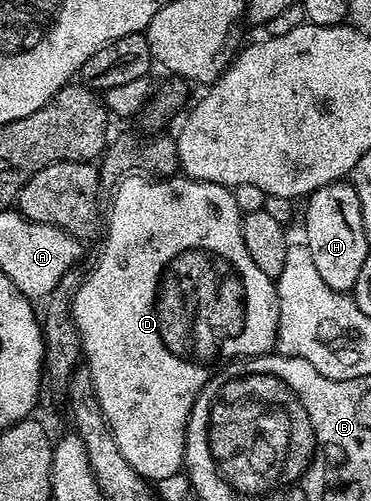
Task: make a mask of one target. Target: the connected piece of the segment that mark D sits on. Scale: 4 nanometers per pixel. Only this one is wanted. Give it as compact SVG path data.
M127 176L118 183L114 191L115 199L111 202L111 219L107 222L107 239L103 242L103 251L100 252L91 274L89 270L84 277L73 300L73 316L83 341L82 357L86 366L91 369L95 395L111 434L115 437L117 448L142 478L157 484L184 469L187 418L201 388L206 386L217 367L232 360L255 358L259 354L270 354L275 350L275 337L279 327L279 292L273 279L265 276L265 272L261 272L261 268L253 264L253 256L249 256L249 248L245 248L245 240L241 236L243 219L235 202L235 195L228 187L212 182L196 182L186 176L167 176L159 180L163 182L151 181L155 180L148 180L143 176Z

